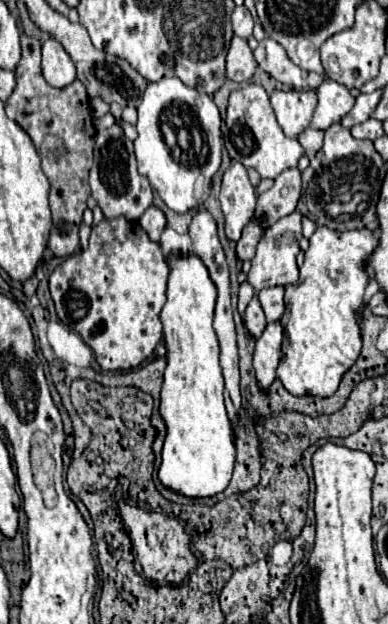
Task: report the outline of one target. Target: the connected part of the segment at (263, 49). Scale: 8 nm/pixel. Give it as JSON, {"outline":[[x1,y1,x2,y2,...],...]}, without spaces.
{"outline":[[273,38,261,40,259,46,253,50,253,56,261,70,265,70,269,76,279,80,281,84,293,86,295,90,311,90,323,82,323,76,297,68,289,60,285,48,281,48,281,44,277,44,277,40]]}

